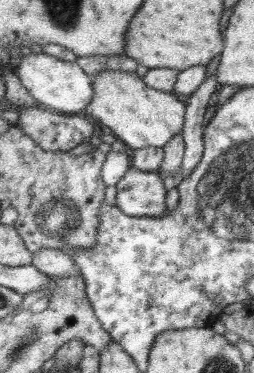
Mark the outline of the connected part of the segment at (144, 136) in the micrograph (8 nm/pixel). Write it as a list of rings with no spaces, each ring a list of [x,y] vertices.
[[[122,69],[100,71],[89,79],[92,98],[83,115],[98,121],[105,131],[128,146],[129,151],[147,146],[162,148],[170,138],[182,134],[185,106],[176,94],[153,90],[135,72]]]

